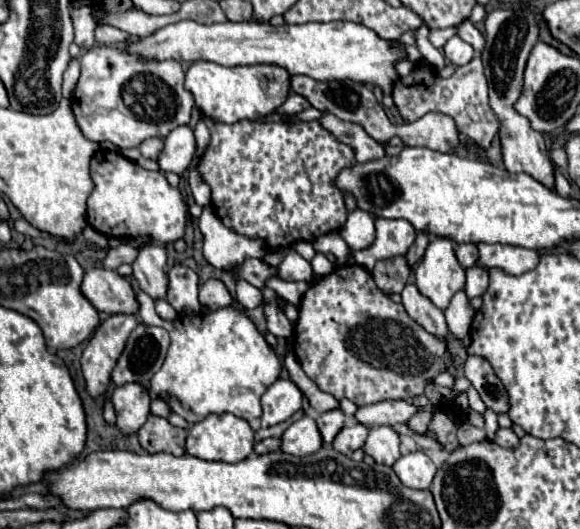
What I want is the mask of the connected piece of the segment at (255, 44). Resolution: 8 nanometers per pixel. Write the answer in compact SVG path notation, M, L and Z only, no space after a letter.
M183 20L169 24L147 38L131 40L127 52L137 52L145 60L209 60L221 66L277 64L283 66L291 76L305 74L319 82L353 80L379 86L385 94L391 94L393 84L399 80L395 62L407 60L405 44L401 40L385 40L377 36L371 28L353 22L309 22L299 26L271 26L267 22L197 24L193 20Z

